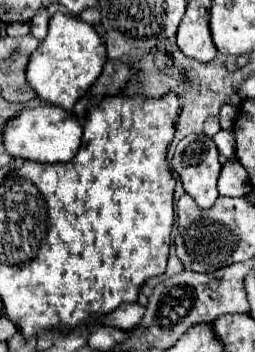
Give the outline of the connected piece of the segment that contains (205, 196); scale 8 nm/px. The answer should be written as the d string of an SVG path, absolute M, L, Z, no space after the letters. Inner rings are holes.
M208 135L184 137L172 157L172 169L184 183L186 193L202 209L210 209L218 199L216 181L220 175L218 151Z

